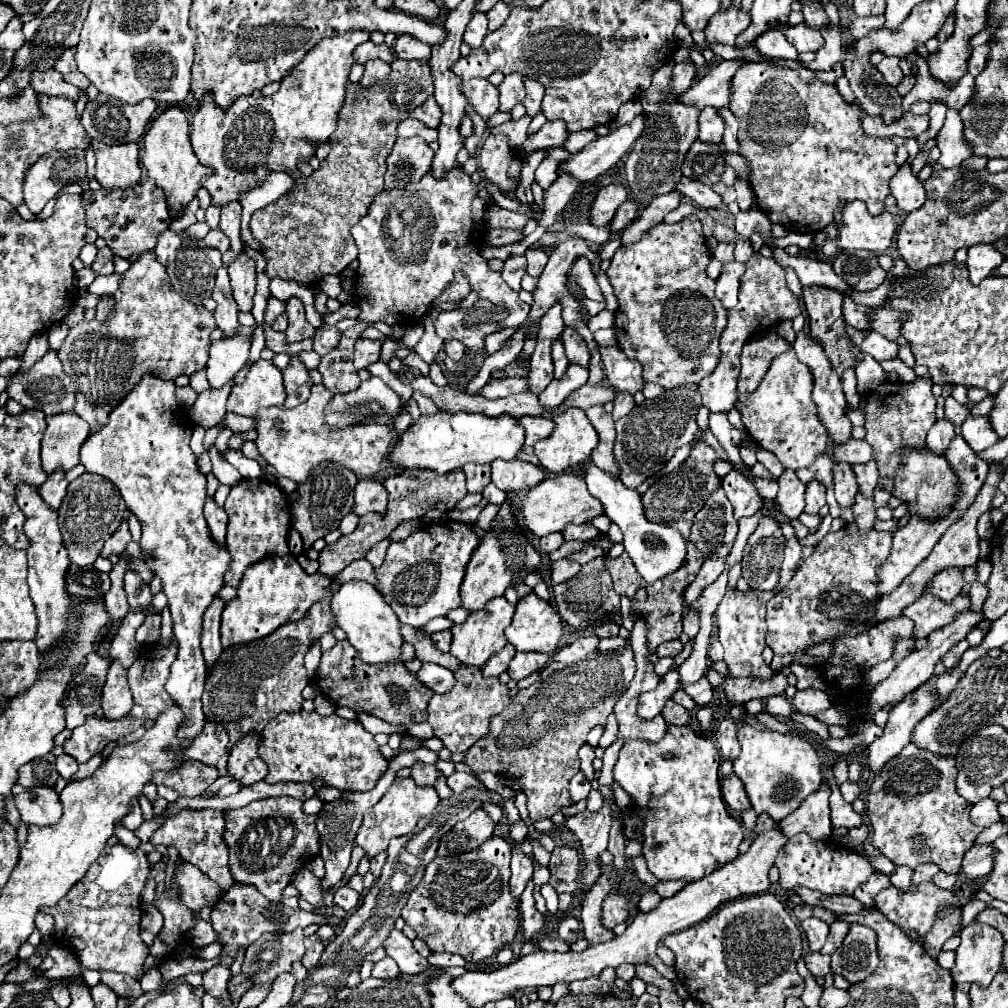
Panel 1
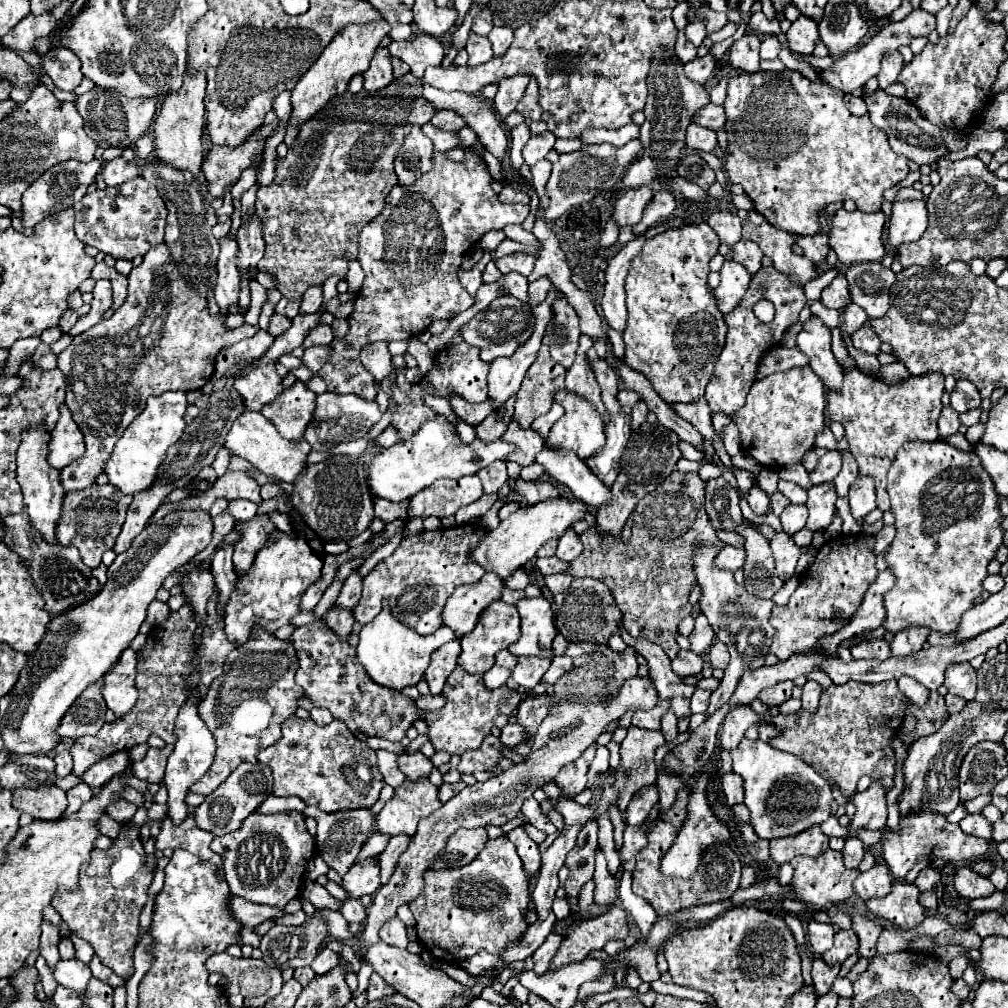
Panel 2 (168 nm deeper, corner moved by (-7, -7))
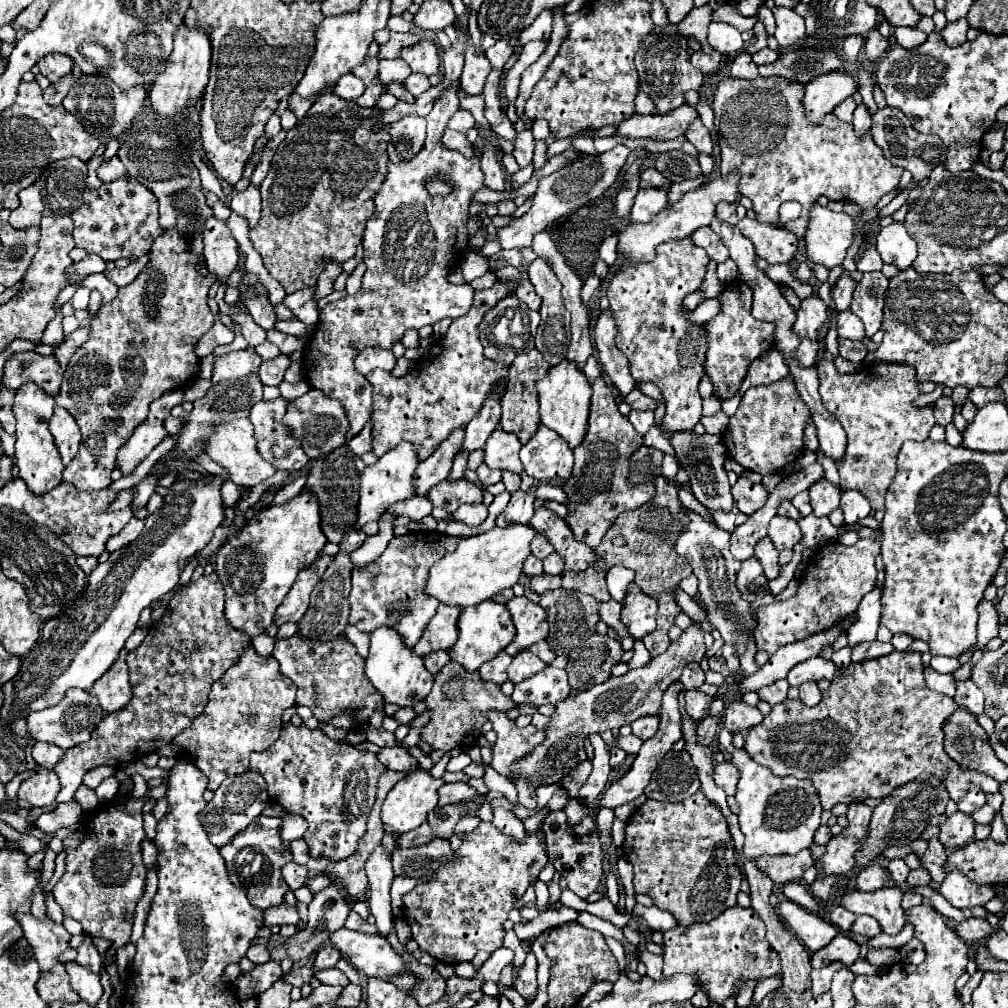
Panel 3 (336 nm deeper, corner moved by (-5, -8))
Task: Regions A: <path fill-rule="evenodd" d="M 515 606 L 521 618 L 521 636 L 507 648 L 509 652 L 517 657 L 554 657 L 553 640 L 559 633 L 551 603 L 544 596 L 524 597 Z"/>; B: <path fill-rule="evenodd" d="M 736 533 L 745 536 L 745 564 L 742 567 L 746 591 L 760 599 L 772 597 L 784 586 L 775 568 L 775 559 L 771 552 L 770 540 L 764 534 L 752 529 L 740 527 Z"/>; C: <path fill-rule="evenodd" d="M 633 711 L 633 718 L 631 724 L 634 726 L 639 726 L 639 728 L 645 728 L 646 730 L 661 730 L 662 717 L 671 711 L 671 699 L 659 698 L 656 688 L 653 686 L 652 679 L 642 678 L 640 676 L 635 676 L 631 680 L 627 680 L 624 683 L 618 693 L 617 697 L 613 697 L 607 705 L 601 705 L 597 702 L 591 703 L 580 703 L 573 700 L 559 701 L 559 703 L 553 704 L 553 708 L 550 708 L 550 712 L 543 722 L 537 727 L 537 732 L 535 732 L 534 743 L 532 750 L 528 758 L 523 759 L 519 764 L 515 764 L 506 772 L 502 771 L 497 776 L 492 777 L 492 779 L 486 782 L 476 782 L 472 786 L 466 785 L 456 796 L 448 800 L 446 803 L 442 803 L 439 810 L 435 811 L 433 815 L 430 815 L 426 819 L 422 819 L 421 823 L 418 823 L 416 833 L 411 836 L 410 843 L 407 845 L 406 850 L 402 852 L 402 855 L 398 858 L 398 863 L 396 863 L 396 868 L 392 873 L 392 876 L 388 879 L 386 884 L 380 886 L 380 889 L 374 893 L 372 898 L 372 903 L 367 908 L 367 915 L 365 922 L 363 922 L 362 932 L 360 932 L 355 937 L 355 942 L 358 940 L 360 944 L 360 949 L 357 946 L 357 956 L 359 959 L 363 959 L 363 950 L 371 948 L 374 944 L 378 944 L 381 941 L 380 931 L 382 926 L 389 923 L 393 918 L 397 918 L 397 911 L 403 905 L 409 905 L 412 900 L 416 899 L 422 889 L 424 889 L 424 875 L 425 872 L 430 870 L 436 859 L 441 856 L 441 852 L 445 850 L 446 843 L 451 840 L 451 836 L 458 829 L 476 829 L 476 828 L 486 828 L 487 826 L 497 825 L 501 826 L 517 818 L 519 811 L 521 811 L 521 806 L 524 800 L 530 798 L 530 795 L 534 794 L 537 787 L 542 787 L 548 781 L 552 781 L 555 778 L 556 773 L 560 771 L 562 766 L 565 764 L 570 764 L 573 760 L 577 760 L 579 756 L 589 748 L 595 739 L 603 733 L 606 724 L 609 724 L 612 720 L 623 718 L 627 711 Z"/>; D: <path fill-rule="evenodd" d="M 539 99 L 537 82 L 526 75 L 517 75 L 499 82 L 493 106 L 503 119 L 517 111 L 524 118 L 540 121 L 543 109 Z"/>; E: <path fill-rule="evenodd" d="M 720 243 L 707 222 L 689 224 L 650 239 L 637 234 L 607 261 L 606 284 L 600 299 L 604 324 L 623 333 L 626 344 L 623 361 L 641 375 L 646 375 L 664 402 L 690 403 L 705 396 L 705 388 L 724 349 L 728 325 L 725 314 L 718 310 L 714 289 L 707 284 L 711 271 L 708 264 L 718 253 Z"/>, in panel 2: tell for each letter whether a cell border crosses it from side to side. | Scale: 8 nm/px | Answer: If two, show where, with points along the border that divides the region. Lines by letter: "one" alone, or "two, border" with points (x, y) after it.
A: one
B: one
C: two, border (658, 696), (655, 704), (651, 707), (638, 708), (633, 711)
D: two, border (531, 79), (525, 87), (523, 96), (516, 104), (517, 110)
E: two, border (649, 239), (634, 258), (624, 279), (627, 318), (623, 332)

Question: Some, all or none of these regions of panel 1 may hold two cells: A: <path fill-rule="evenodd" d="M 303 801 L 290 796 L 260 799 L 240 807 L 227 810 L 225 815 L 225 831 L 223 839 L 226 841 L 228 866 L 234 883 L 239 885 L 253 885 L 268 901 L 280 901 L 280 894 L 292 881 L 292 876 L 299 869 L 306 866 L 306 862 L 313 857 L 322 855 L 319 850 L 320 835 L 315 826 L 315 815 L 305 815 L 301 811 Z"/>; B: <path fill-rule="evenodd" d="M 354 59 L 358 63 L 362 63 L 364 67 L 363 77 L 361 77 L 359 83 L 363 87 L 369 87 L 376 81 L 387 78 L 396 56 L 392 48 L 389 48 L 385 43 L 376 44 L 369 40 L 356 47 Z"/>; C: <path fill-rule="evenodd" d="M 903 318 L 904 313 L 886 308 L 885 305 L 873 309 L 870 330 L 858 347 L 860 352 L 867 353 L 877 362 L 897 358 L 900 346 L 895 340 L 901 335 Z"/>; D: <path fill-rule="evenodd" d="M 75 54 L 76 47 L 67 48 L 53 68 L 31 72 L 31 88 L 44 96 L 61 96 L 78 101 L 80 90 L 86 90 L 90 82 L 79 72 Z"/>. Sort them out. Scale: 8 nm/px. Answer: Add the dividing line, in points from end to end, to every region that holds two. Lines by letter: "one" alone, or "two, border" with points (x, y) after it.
A: one
B: two, border (362, 64), (366, 60), (378, 58), (390, 65)
C: two, border (869, 330), (875, 330), (894, 342)
D: two, border (53, 68), (67, 82), (74, 84), (80, 89)

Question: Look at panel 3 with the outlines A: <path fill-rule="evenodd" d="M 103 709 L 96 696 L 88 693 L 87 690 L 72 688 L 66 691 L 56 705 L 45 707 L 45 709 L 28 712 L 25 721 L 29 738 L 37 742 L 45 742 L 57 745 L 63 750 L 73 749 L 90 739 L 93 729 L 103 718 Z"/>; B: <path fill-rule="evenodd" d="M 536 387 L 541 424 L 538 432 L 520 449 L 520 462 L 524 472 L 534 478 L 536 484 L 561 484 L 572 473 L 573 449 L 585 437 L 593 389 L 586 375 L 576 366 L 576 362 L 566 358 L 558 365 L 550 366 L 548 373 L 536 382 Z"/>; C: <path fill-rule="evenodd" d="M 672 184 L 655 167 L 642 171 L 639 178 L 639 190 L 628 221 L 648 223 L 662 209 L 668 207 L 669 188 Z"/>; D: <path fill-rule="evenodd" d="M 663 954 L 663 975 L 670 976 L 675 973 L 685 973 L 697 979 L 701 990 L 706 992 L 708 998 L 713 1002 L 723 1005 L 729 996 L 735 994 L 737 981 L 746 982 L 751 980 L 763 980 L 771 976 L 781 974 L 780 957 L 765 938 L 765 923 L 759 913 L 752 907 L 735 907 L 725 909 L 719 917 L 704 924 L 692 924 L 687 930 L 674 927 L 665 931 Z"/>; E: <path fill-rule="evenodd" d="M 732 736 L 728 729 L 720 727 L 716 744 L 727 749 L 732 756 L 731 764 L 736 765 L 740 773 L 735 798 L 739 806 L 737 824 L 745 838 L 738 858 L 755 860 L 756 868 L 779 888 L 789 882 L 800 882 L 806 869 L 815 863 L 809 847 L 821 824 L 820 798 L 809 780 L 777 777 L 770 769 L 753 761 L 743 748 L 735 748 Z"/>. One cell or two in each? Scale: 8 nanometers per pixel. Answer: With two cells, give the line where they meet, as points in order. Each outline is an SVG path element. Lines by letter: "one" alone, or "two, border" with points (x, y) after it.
A: one
B: two, border (540, 424), (555, 431), (572, 450)
C: two, border (669, 187), (665, 185), (639, 188)
D: one
E: two, border (808, 848), (803, 848), (793, 855), (763, 855), (754, 859)

